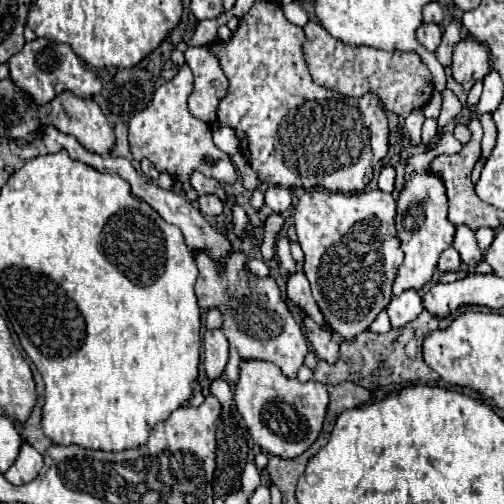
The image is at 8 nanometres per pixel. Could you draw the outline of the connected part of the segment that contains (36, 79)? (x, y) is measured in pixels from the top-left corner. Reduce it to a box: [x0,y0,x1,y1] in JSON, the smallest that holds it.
[8,38,102,106]

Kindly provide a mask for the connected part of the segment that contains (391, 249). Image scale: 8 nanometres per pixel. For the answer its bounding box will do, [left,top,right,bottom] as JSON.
[294,188,404,340]

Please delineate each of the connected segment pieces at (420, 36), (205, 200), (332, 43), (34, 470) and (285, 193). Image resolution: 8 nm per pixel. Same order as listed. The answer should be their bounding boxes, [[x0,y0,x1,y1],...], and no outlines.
[[416,22,442,52],[198,194,222,216],[304,22,434,118],[4,444,44,486],[264,186,292,212]]

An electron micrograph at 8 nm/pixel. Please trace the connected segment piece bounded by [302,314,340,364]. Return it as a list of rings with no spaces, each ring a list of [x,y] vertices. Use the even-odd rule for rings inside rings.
[[[306,314],[302,316],[304,318],[304,328],[306,328],[306,336],[316,352],[316,356],[328,364],[334,364],[340,356],[340,346],[338,342],[334,342],[334,336],[326,330],[322,330],[312,318],[308,318]]]

